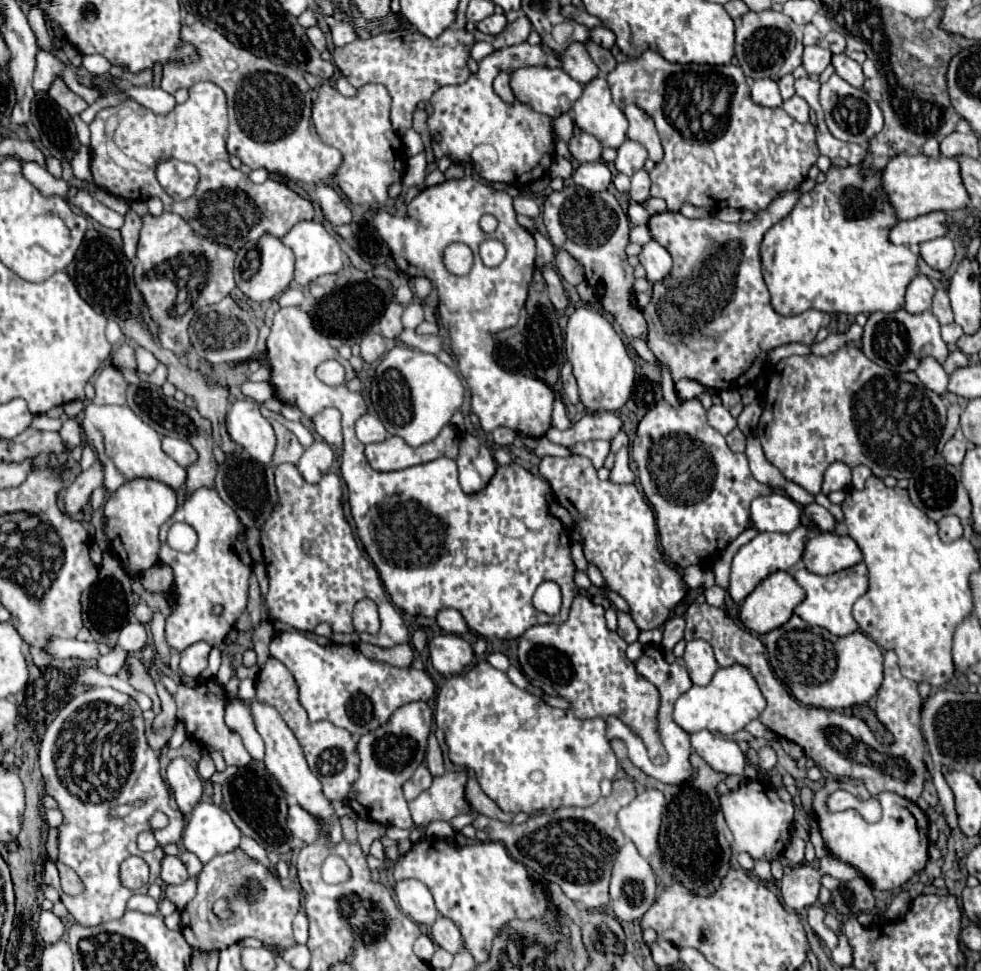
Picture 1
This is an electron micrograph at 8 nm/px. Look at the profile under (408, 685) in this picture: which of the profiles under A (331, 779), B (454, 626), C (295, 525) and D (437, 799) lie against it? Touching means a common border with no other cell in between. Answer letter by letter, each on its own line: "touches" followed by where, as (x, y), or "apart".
A: touches (303, 706)
B: apart
C: touches (294, 629)
D: apart

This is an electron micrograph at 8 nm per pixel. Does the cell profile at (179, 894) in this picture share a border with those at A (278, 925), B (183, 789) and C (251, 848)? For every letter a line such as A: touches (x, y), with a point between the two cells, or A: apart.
A: touches (194, 896)
B: apart
C: apart

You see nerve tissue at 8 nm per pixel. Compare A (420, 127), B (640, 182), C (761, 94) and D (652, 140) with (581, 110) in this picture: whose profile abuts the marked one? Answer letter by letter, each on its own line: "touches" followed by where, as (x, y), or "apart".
A: apart
B: apart
C: apart
D: touches (627, 122)

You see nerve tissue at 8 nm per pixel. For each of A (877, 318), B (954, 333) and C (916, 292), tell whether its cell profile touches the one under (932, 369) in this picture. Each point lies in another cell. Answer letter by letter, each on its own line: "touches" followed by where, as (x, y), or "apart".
A: touches (927, 356)
B: apart
C: apart

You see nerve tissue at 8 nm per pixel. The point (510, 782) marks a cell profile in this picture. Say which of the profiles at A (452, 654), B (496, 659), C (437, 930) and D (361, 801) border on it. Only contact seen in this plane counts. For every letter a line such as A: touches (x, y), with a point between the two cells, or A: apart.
A: touches (461, 671)
B: touches (494, 666)
C: apart
D: touches (432, 718)

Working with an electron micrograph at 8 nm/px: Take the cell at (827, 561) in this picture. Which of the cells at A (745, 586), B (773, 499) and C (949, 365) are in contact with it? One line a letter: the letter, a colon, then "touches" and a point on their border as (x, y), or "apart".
A: touches (805, 549)
B: apart
C: apart

